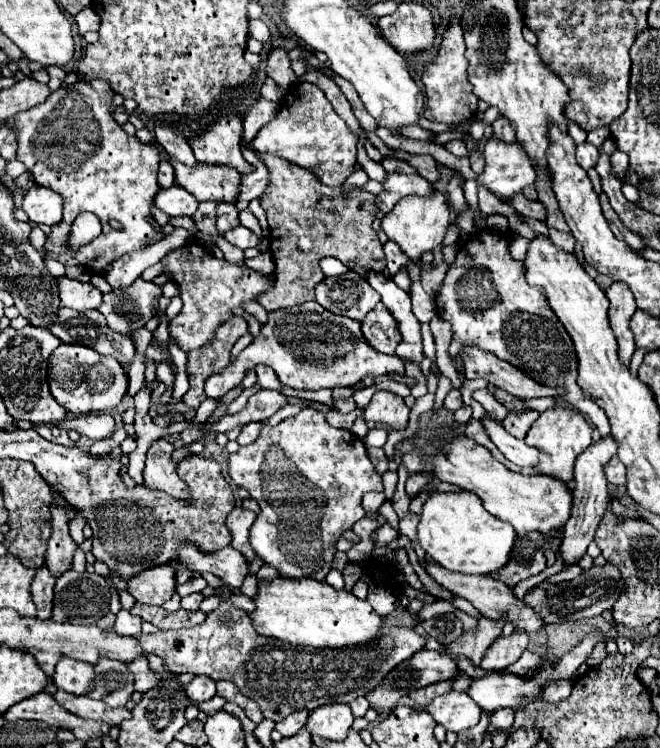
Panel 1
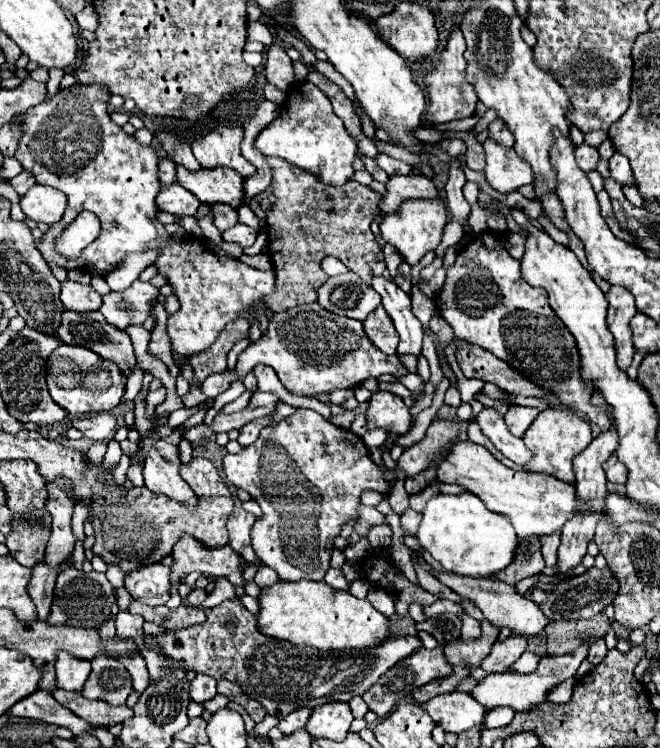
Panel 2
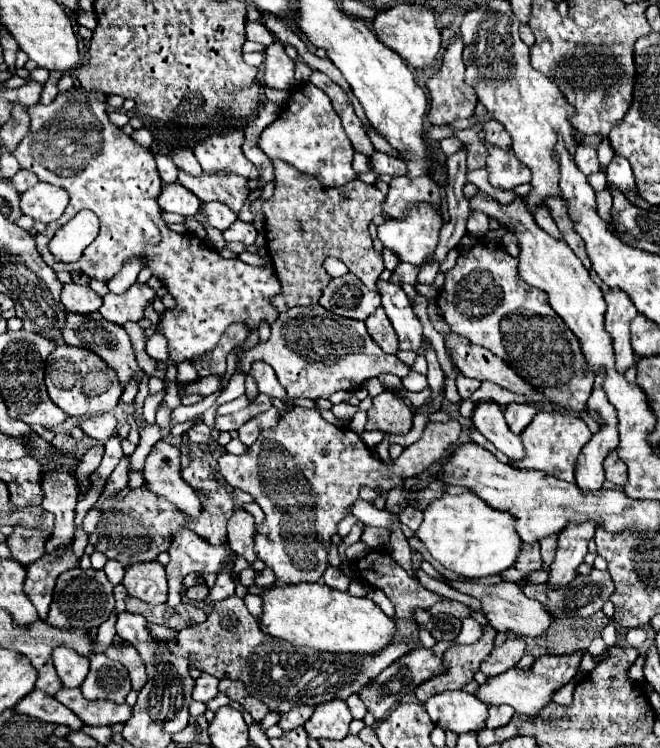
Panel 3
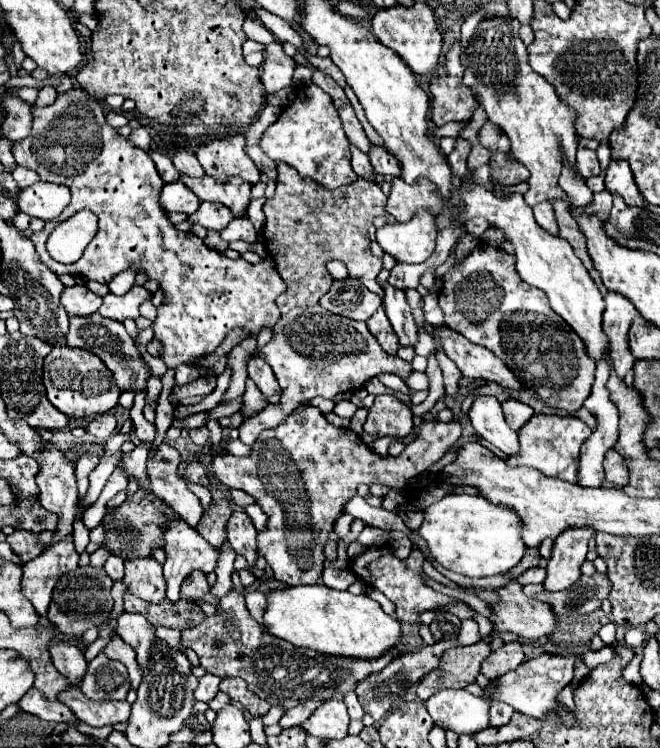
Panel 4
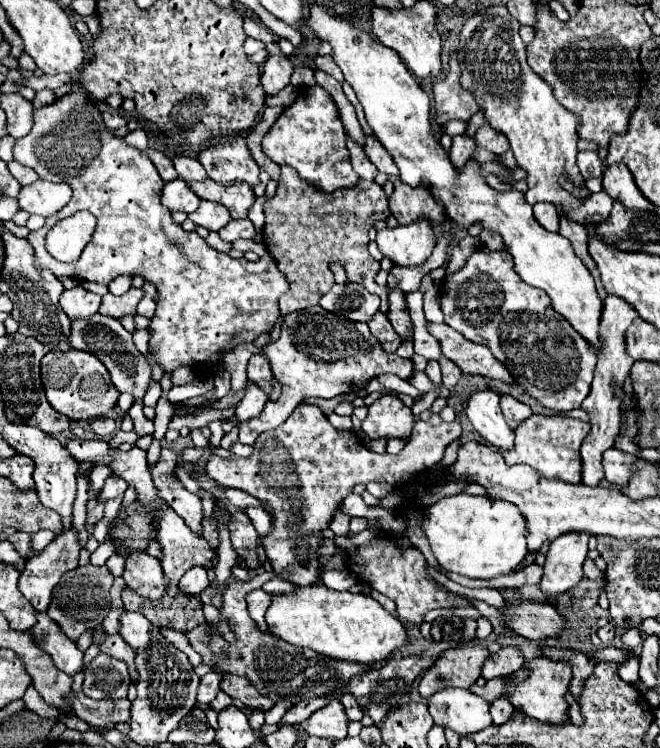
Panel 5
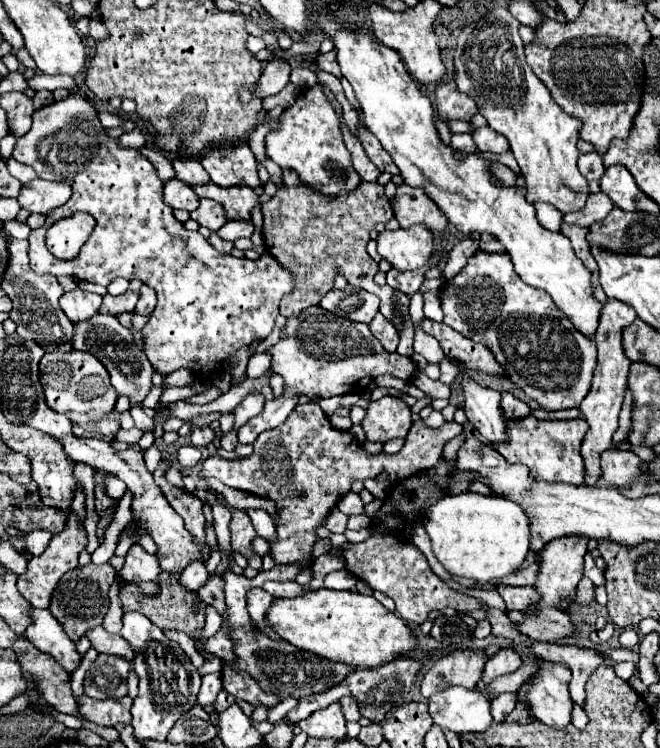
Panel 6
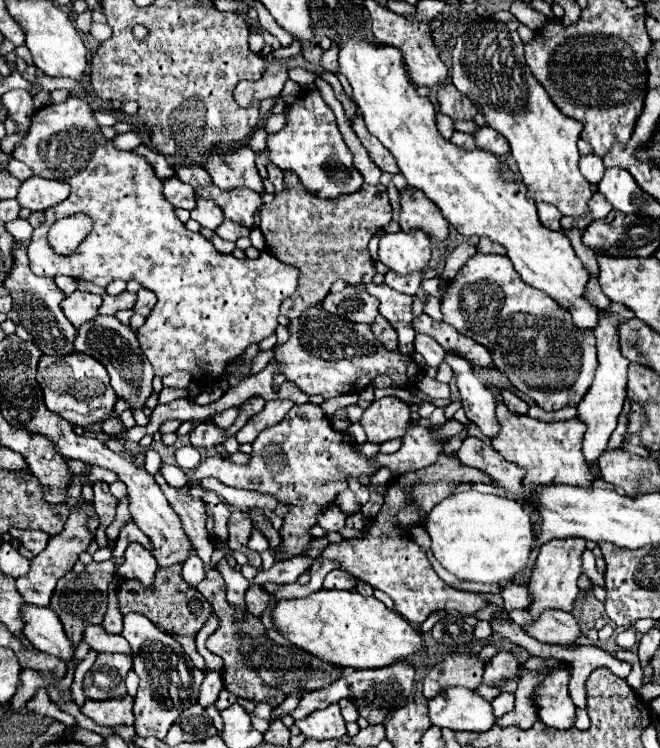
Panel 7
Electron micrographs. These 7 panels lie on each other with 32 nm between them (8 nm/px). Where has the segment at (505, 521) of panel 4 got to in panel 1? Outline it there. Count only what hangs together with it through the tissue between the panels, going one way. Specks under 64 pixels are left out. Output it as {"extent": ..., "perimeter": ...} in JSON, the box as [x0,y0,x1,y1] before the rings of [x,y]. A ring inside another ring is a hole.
{"extent":[418,490,516,576],"perimeter":[[[466,490],[458,494],[436,492],[426,500],[422,508],[418,524],[418,542],[424,552],[428,552],[434,562],[438,562],[446,570],[488,576],[508,564],[512,546],[516,542],[516,532],[510,522],[492,516],[476,494]]]}

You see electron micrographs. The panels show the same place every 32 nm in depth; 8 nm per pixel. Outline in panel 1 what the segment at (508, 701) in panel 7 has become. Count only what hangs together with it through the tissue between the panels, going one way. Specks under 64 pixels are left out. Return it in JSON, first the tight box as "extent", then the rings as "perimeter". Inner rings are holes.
{"extent":[490,708,514,728],"perimeter":[[[502,708],[502,710],[494,710],[490,712],[490,726],[492,728],[510,728],[512,720],[514,720],[514,710],[512,708]]]}

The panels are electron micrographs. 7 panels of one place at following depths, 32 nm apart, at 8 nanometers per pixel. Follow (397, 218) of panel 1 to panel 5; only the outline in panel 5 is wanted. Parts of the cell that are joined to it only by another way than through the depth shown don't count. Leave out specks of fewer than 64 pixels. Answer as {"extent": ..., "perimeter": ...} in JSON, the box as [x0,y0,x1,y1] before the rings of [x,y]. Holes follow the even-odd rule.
{"extent":[376,220,436,266],"perimeter":[[[426,220],[416,224],[384,228],[376,236],[380,252],[396,266],[420,266],[434,250],[436,234]]]}

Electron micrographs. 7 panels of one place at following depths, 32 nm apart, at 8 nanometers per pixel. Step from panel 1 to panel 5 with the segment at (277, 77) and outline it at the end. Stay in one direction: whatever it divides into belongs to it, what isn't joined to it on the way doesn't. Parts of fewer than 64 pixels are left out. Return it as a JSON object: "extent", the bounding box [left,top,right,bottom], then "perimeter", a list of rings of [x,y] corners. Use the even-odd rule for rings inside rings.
{"extent":[260,44,292,94],"perimeter":[[[268,44],[268,60],[264,62],[262,68],[262,76],[260,76],[260,84],[264,88],[264,94],[278,94],[286,84],[290,84],[290,76],[292,76],[292,64],[290,60],[280,52],[278,44]]]}

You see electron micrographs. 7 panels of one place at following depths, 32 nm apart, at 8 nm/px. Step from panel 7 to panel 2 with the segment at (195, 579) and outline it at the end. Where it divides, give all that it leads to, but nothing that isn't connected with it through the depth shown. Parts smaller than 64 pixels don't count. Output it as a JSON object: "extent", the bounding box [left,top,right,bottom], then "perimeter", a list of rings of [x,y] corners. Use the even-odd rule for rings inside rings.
{"extent":[182,588,208,606],"perimeter":[[[194,588],[194,590],[182,600],[182,604],[186,604],[186,606],[200,606],[206,596],[208,596],[208,592],[206,592],[204,588]]]}

